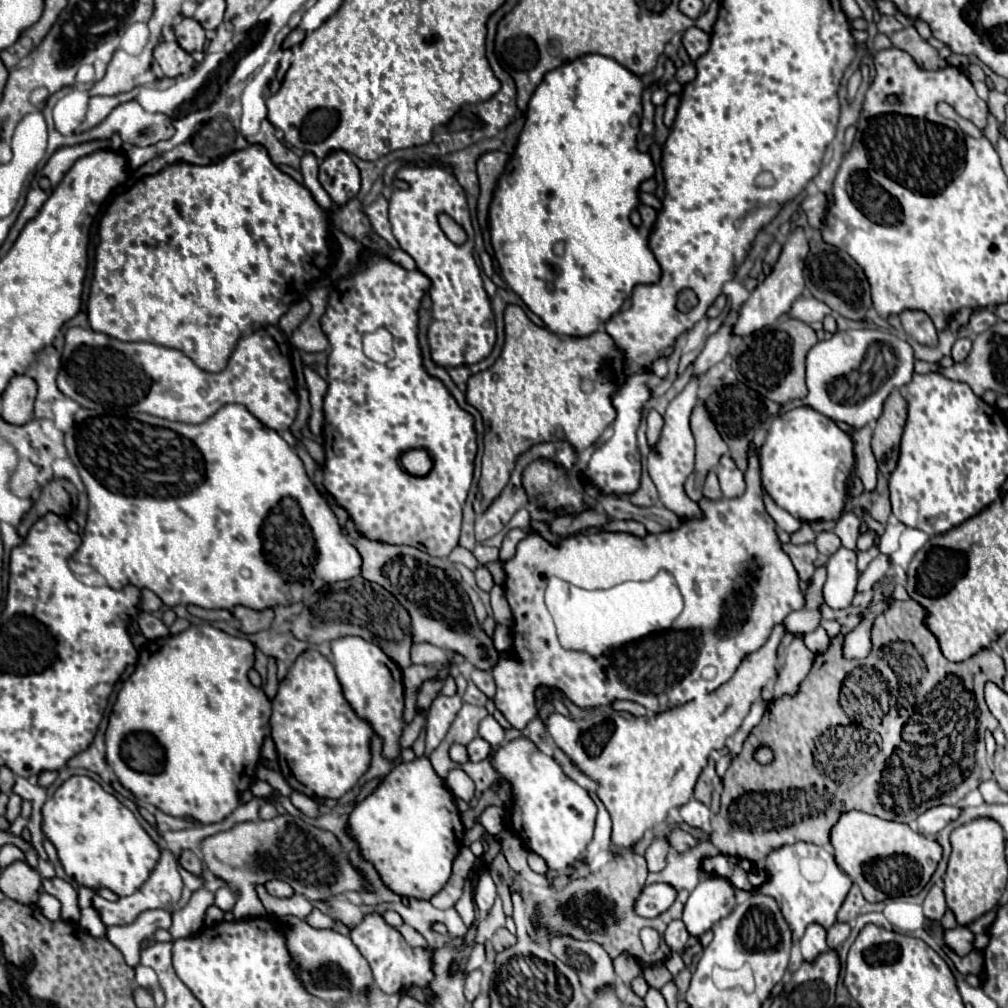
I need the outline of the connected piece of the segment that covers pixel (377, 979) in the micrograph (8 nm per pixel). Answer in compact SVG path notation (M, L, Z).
M370 913L364 917L364 921L352 931L352 941L370 963L370 969L374 973L374 983L384 993L398 993L410 985L426 987L428 981L432 979L432 965L430 965L432 951L412 949L404 941L404 937L394 927L390 927L378 913Z

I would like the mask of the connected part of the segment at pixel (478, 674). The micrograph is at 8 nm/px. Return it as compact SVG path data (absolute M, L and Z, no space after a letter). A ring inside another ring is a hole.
M472 669L472 673L470 673L470 679L476 683L476 687L480 689L480 691L484 691L488 697L492 697L494 695L494 677L492 677L492 673L490 671L482 671L482 669Z

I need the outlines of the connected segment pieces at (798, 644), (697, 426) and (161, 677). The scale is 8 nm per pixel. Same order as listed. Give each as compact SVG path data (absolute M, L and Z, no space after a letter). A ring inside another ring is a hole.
M794 633L792 643L786 647L786 661L774 681L774 699L778 695L794 695L794 691L798 691L798 683L808 675L814 657L816 655L804 645L804 633Z
M698 399L698 405L692 411L690 429L696 439L696 465L692 475L688 477L684 489L692 501L702 499L702 483L710 469L714 469L724 453L728 453L726 441L720 437L716 423L710 419L706 409L706 401Z
M190 625L178 635L148 641L140 649L136 671L124 681L105 732L107 763L138 801L198 823L222 821L240 805L238 783L246 777L250 761L254 769L260 763L260 747L270 733L270 699L248 679L254 651L252 641L232 637L212 625ZM127 765L132 773L124 773Z

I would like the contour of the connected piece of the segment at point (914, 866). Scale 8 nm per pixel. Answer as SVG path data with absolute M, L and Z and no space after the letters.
M848 811L846 815L842 815L838 819L838 823L834 825L834 831L832 831L832 845L836 851L838 865L858 883L858 887L862 889L862 895L872 903L884 901L890 897L918 895L926 887L926 883L930 881L932 873L936 871L936 867L942 859L942 845L936 839L930 839L930 837L922 835L920 831L914 831L906 823L886 821L886 819L880 819L876 815L868 815L862 811Z

